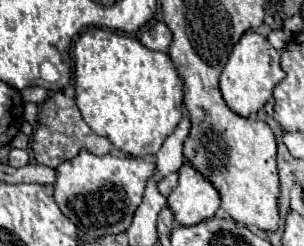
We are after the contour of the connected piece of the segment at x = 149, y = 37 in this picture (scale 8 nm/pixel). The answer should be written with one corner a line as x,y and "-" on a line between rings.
153,22
149,28
145,28
141,32
139,38
147,48
151,50
159,50
159,52
169,52
169,44
171,44
171,30
163,24
163,22

